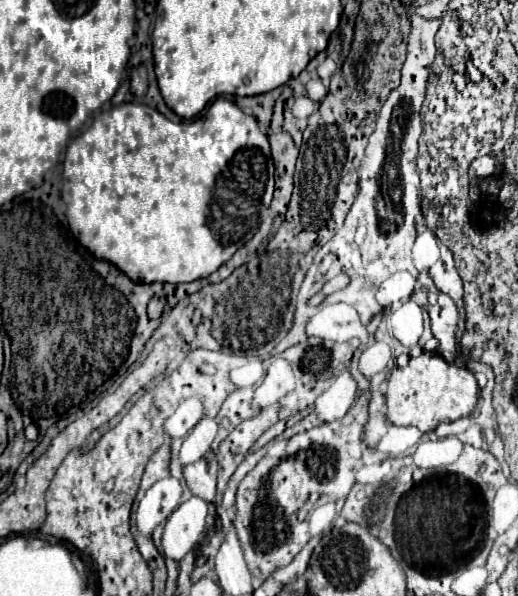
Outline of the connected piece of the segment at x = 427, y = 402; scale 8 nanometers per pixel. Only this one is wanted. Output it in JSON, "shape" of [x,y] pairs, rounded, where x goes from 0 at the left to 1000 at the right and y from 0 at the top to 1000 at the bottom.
{"shape":[[[815,589],[807,599],[792,599],[784,616],[757,616],[745,656],[745,700],[761,713],[799,713],[815,727],[842,720],[846,710],[880,706],[915,690],[923,676],[923,643],[911,622],[880,609],[865,609],[846,592]]]}

